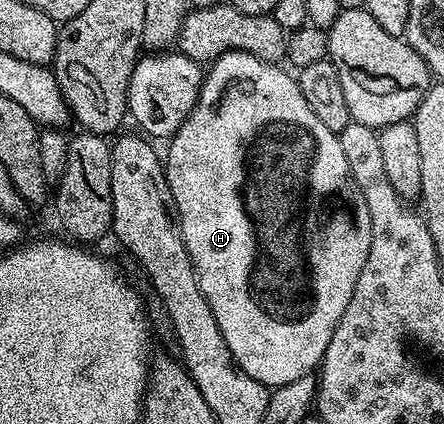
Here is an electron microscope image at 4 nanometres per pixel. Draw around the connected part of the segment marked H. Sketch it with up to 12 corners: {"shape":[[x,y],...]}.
{"shape":[[206,68],[167,183],[233,361],[312,374],[369,205],[298,78]]}

